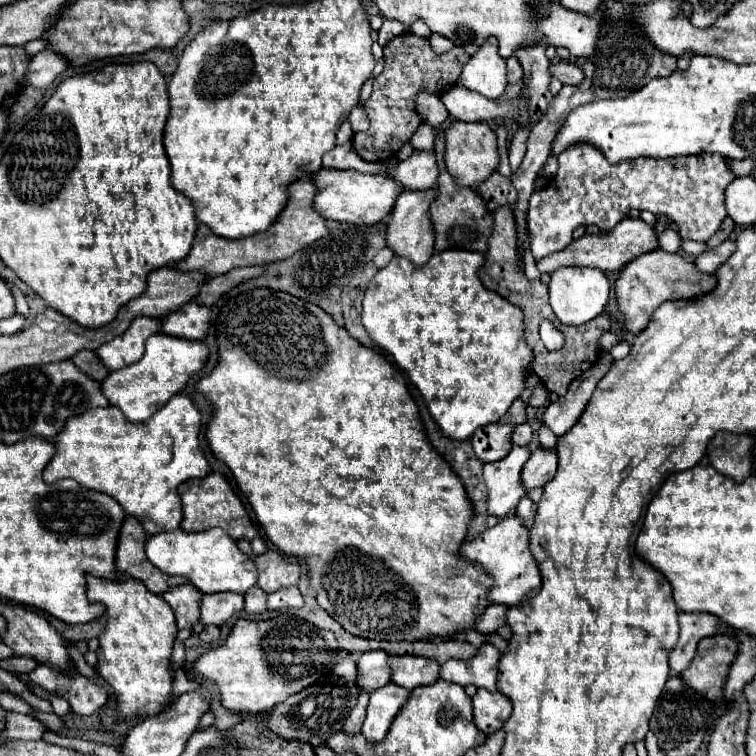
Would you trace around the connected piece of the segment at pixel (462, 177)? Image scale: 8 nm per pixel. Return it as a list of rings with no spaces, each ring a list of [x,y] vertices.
[[[452,122],[452,126],[444,130],[444,134],[446,134],[446,152],[444,152],[446,170],[460,186],[476,188],[490,174],[498,170],[500,156],[498,156],[496,134],[486,122]]]

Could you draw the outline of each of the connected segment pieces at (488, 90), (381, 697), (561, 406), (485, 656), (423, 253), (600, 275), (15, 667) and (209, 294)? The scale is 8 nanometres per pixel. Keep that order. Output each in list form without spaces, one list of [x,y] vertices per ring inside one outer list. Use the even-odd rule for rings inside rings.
[[[492,42],[482,44],[482,50],[478,50],[478,54],[474,54],[462,68],[462,74],[456,84],[480,92],[490,100],[500,98],[508,82],[506,82],[506,60],[498,54],[498,46]]]
[[[386,684],[370,694],[368,706],[366,706],[366,720],[362,726],[362,734],[370,742],[380,742],[388,734],[388,728],[396,714],[400,712],[400,706],[410,698],[410,692],[398,684]]]
[[[606,354],[586,374],[576,378],[564,396],[546,406],[542,424],[546,424],[556,436],[566,434],[574,426],[574,422],[578,422],[578,418],[582,416],[582,410],[586,408],[596,384],[604,378],[604,374],[608,374],[612,362],[614,358]]]
[[[484,642],[472,660],[448,660],[446,664],[442,664],[440,678],[460,686],[474,684],[476,688],[486,688],[490,692],[496,692],[500,656],[502,654],[494,644]]]
[[[434,188],[420,190],[420,192],[402,192],[396,200],[396,206],[392,210],[392,220],[388,222],[388,234],[386,242],[388,248],[392,248],[398,256],[404,256],[414,262],[414,266],[422,266],[428,262],[428,258],[434,254],[434,228],[430,222],[430,206],[434,202]]]
[[[558,268],[550,280],[550,304],[562,324],[584,324],[602,314],[610,298],[608,276],[598,268]]]
[[[18,656],[18,658],[8,658],[2,662],[2,668],[4,670],[10,670],[10,672],[16,672],[16,674],[30,674],[30,670],[34,670],[38,666],[38,662],[34,662],[34,658],[28,658],[28,656]]]
[[[246,266],[246,268],[236,268],[236,270],[230,270],[222,276],[214,276],[210,278],[202,288],[200,288],[200,294],[194,298],[196,302],[200,304],[216,304],[228,290],[232,290],[234,286],[246,282],[246,280],[252,280],[256,278],[258,274],[264,274],[264,266]]]

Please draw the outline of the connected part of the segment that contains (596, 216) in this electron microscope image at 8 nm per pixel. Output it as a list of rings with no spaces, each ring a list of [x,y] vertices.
[[[570,146],[558,156],[560,168],[556,174],[556,186],[546,186],[540,192],[530,196],[528,206],[528,228],[532,234],[532,254],[534,258],[544,258],[548,254],[564,250],[572,242],[572,232],[576,226],[596,224],[600,230],[614,228],[622,218],[626,218],[628,208],[650,210],[654,214],[666,214],[672,218],[680,230],[684,240],[698,240],[708,242],[712,238],[722,220],[728,216],[724,206],[724,190],[736,178],[730,170],[726,158],[720,154],[704,154],[694,158],[634,158],[634,162],[620,162],[618,166],[610,166],[594,146]]]

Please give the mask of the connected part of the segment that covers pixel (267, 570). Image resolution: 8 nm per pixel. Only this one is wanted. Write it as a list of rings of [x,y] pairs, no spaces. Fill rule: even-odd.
[[[268,550],[266,554],[262,556],[254,556],[250,552],[250,558],[254,560],[256,568],[258,568],[258,584],[260,588],[270,594],[270,592],[276,592],[284,586],[294,586],[298,584],[298,578],[300,578],[300,564],[296,562],[290,562],[288,558],[284,560],[284,554],[282,552],[274,552],[274,550]]]

